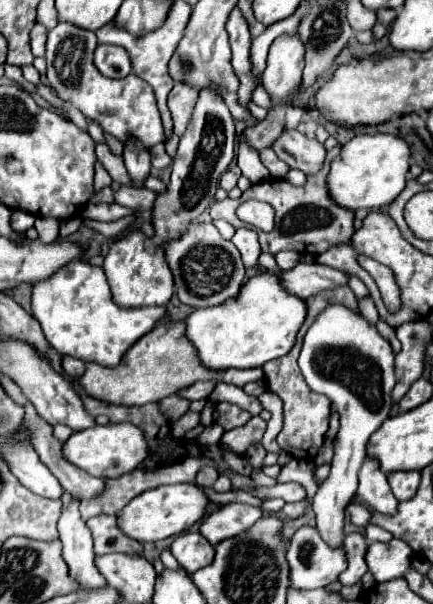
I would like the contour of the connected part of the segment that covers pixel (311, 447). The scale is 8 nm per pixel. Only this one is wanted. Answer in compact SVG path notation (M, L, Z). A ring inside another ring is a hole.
M296 346L282 358L278 360L270 360L262 366L264 370L264 378L266 378L266 384L268 384L268 390L274 392L276 396L280 396L280 400L284 402L284 424L282 424L282 430L278 434L278 446L292 458L300 458L300 460L314 460L320 446L324 444L324 436L326 436L326 430L328 430L328 418L330 418L330 400L326 396L320 396L320 394L314 394L300 370L298 370L298 350Z

